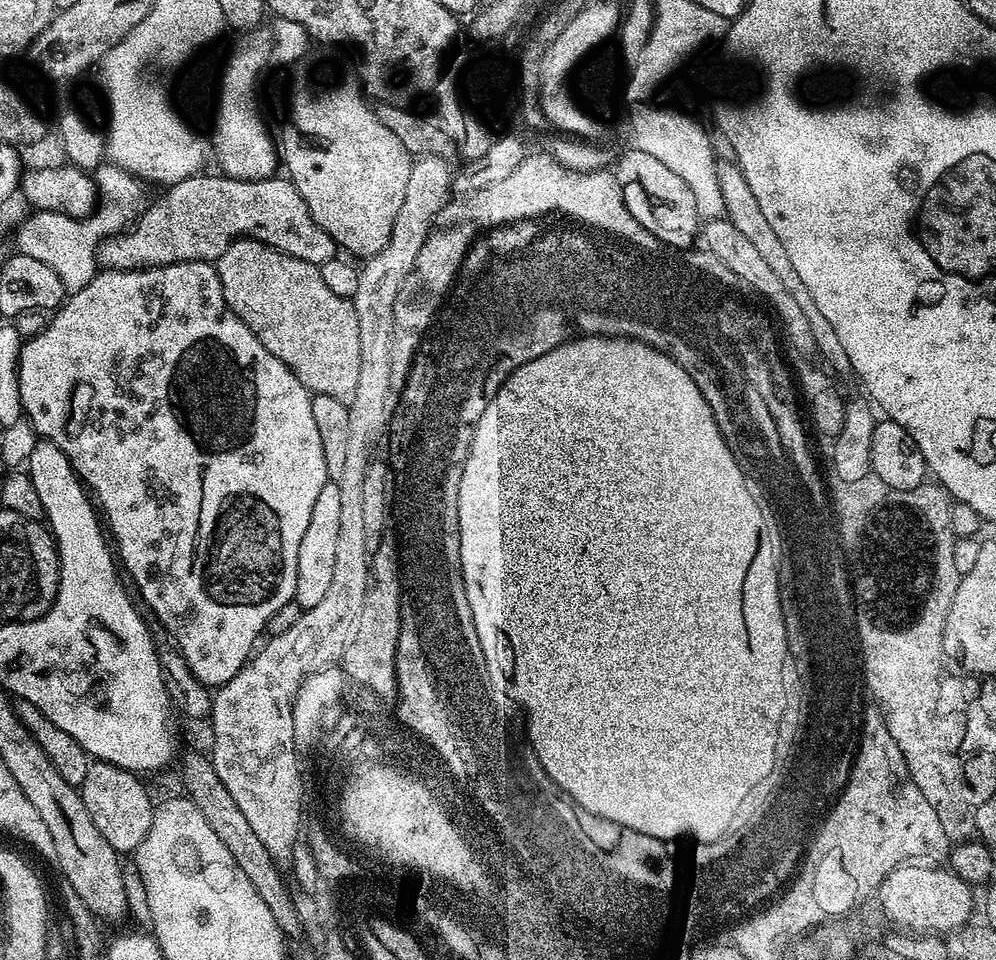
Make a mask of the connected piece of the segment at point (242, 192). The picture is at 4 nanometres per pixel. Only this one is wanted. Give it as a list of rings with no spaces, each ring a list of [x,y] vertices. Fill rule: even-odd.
[[[223,174],[188,176],[182,182],[165,187],[164,192],[152,205],[139,213],[138,219],[118,236],[111,236],[101,244],[97,252],[97,263],[104,270],[113,272],[131,272],[137,266],[159,266],[177,264],[187,260],[215,262],[228,249],[234,238],[251,238],[267,241],[268,232],[272,232],[270,243],[279,252],[302,258],[306,262],[321,265],[334,256],[328,249],[330,237],[316,225],[316,219],[304,205],[304,200],[296,192],[296,187],[287,178],[269,178],[266,180],[232,180]]]

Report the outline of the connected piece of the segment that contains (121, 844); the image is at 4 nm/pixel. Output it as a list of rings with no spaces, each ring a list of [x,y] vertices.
[[[92,762],[86,778],[78,785],[86,810],[90,810],[90,818],[94,818],[94,826],[102,830],[102,838],[106,838],[106,842],[110,842],[110,846],[121,854],[135,853],[152,825],[154,803],[140,780],[143,779],[137,773],[127,772],[117,764]]]

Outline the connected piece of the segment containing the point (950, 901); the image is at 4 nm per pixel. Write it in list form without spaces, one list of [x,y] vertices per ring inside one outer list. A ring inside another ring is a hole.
[[[912,862],[899,864],[890,874],[886,874],[879,888],[878,899],[885,914],[897,924],[893,925],[900,930],[948,932],[968,924],[973,915],[973,889],[970,885],[951,870],[927,872],[916,866]]]

